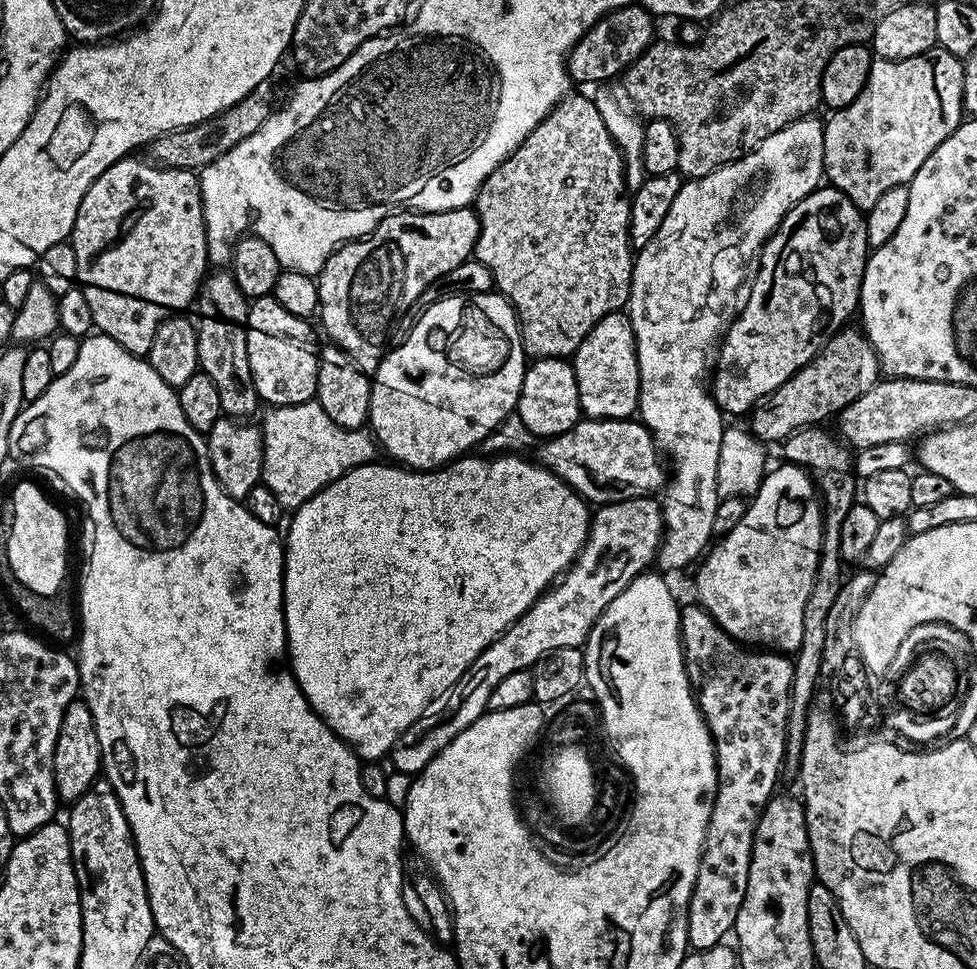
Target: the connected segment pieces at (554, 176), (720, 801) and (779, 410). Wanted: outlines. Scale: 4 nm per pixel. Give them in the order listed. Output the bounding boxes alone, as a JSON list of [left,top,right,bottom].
[[474,94,634,360],[680,603,793,949],[750,327,881,442]]

